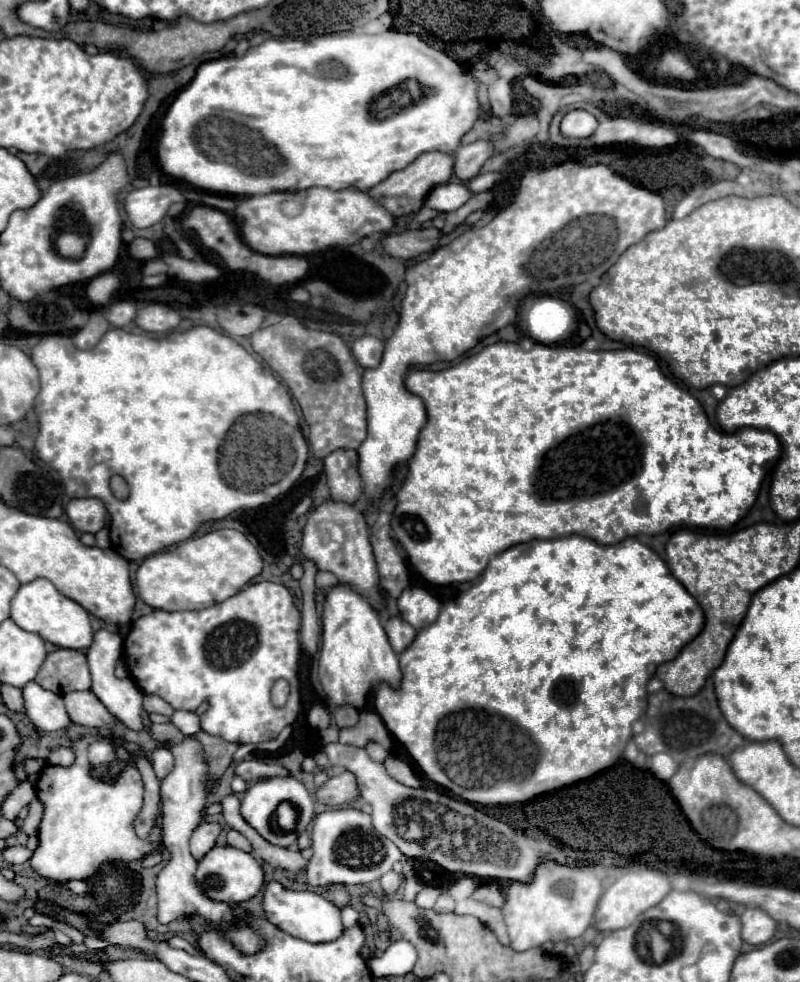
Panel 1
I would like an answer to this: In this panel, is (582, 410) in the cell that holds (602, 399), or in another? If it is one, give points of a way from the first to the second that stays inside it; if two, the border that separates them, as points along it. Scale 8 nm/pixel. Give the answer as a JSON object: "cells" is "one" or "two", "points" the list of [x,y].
{"cells":"one","points":[[587,404]]}

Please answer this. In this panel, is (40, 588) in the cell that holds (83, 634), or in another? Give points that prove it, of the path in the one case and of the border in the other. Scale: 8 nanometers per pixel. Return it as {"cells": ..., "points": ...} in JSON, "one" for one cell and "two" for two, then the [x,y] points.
{"cells":"one","points":[[57,621],[42,603]]}

